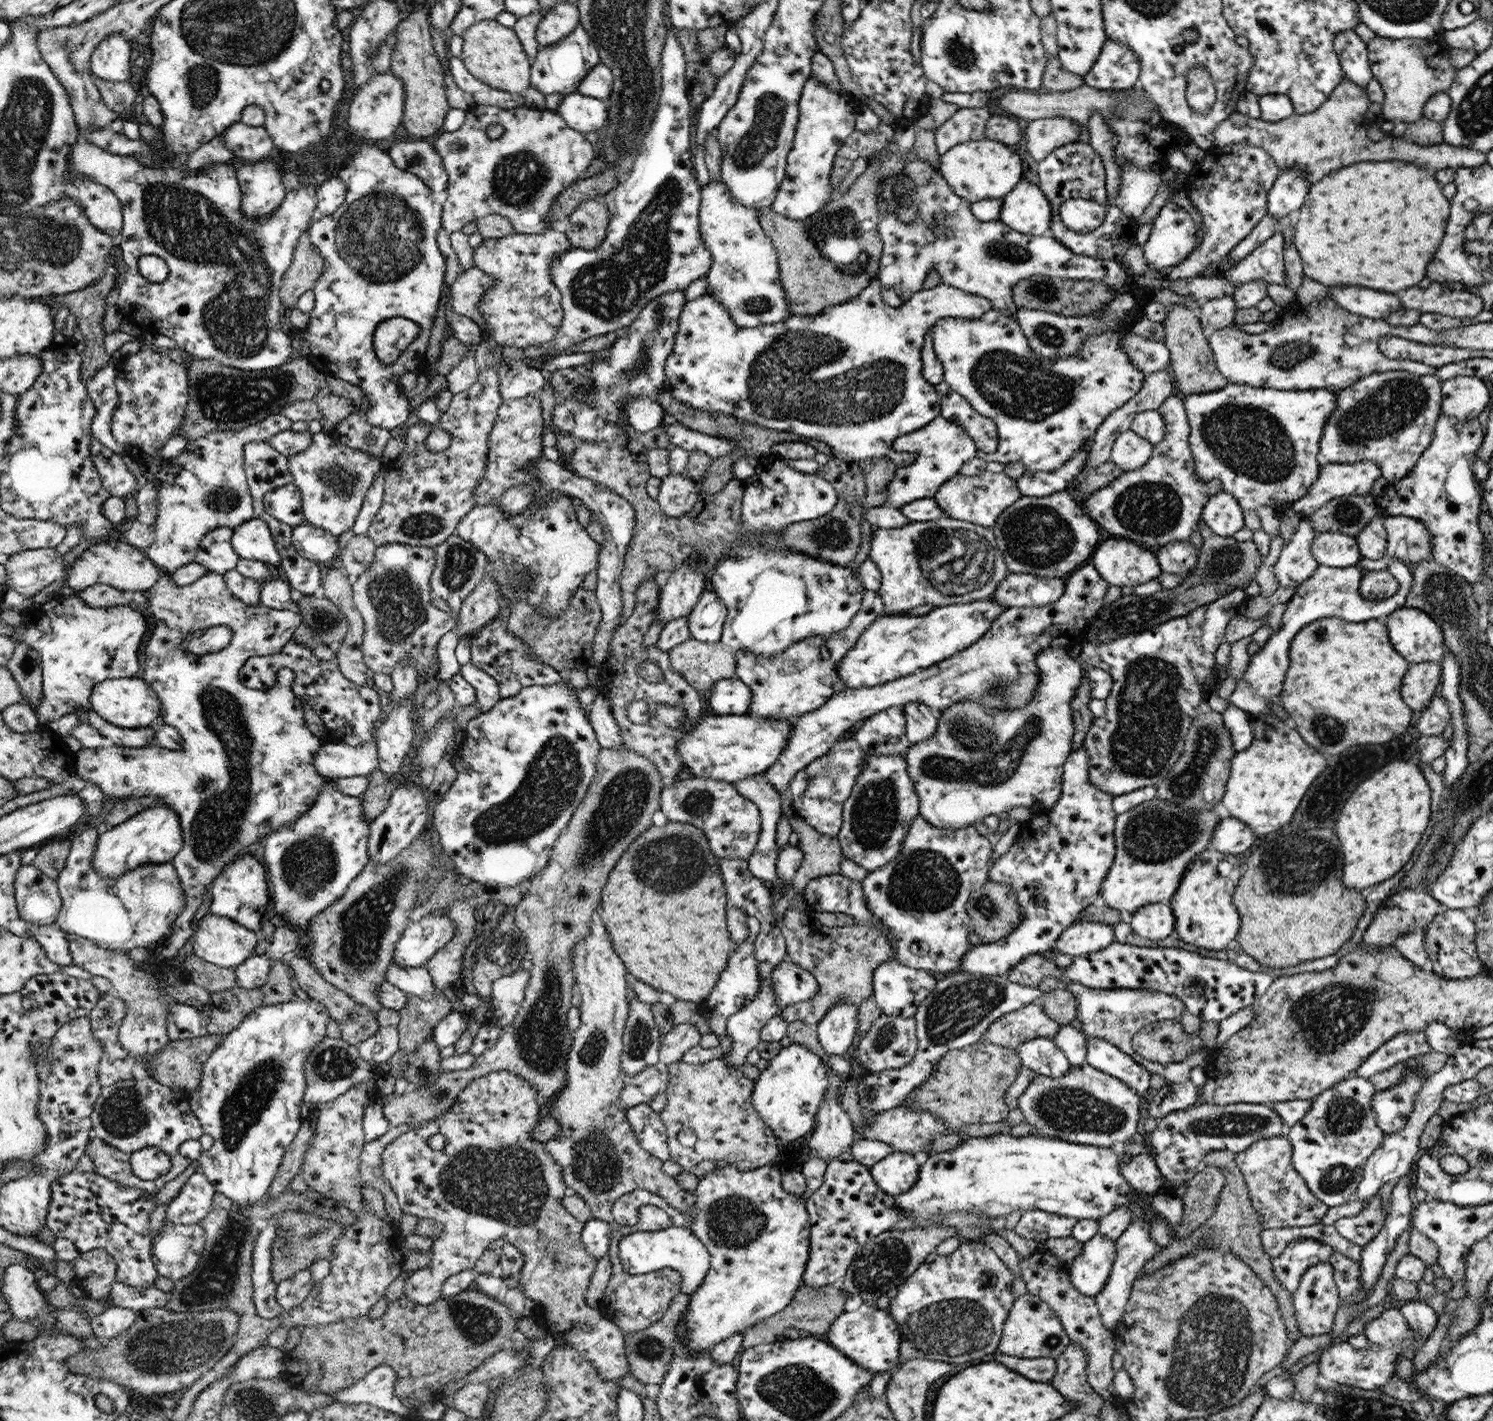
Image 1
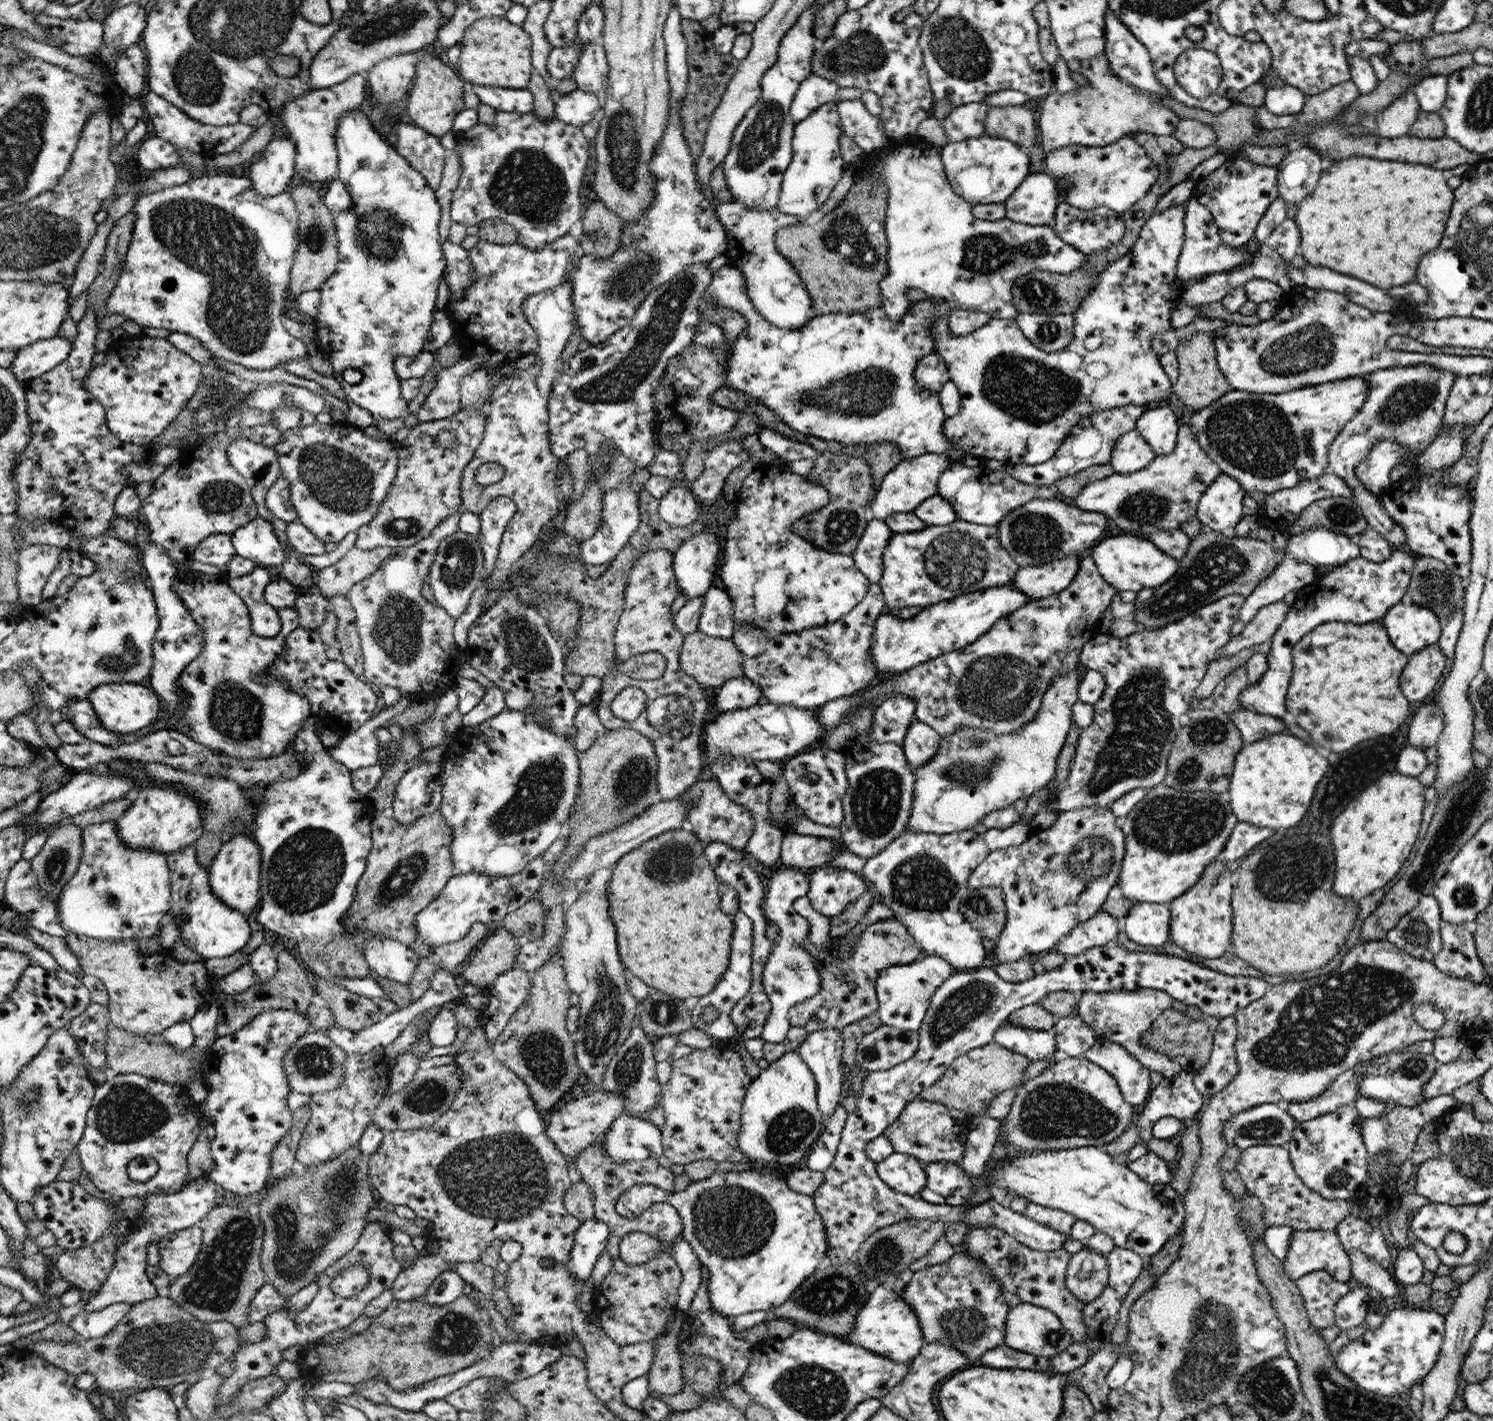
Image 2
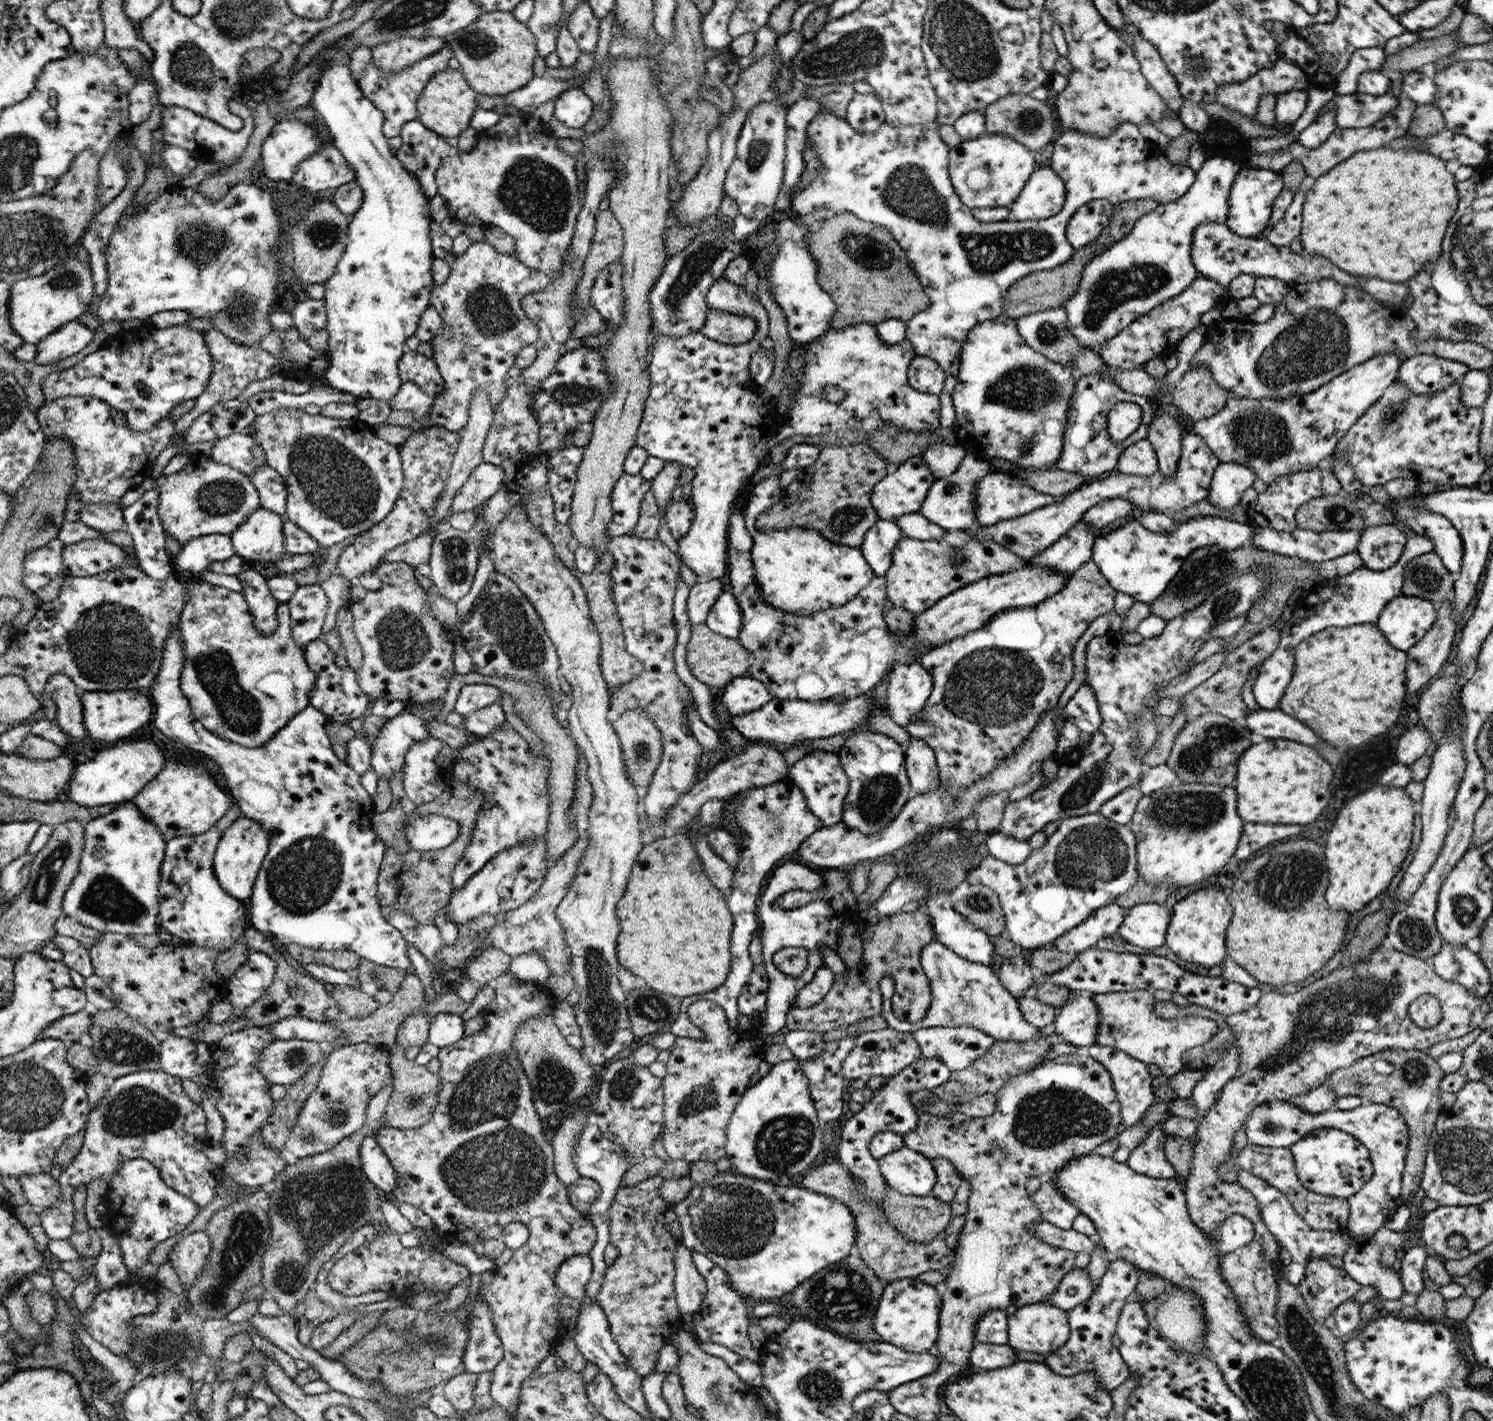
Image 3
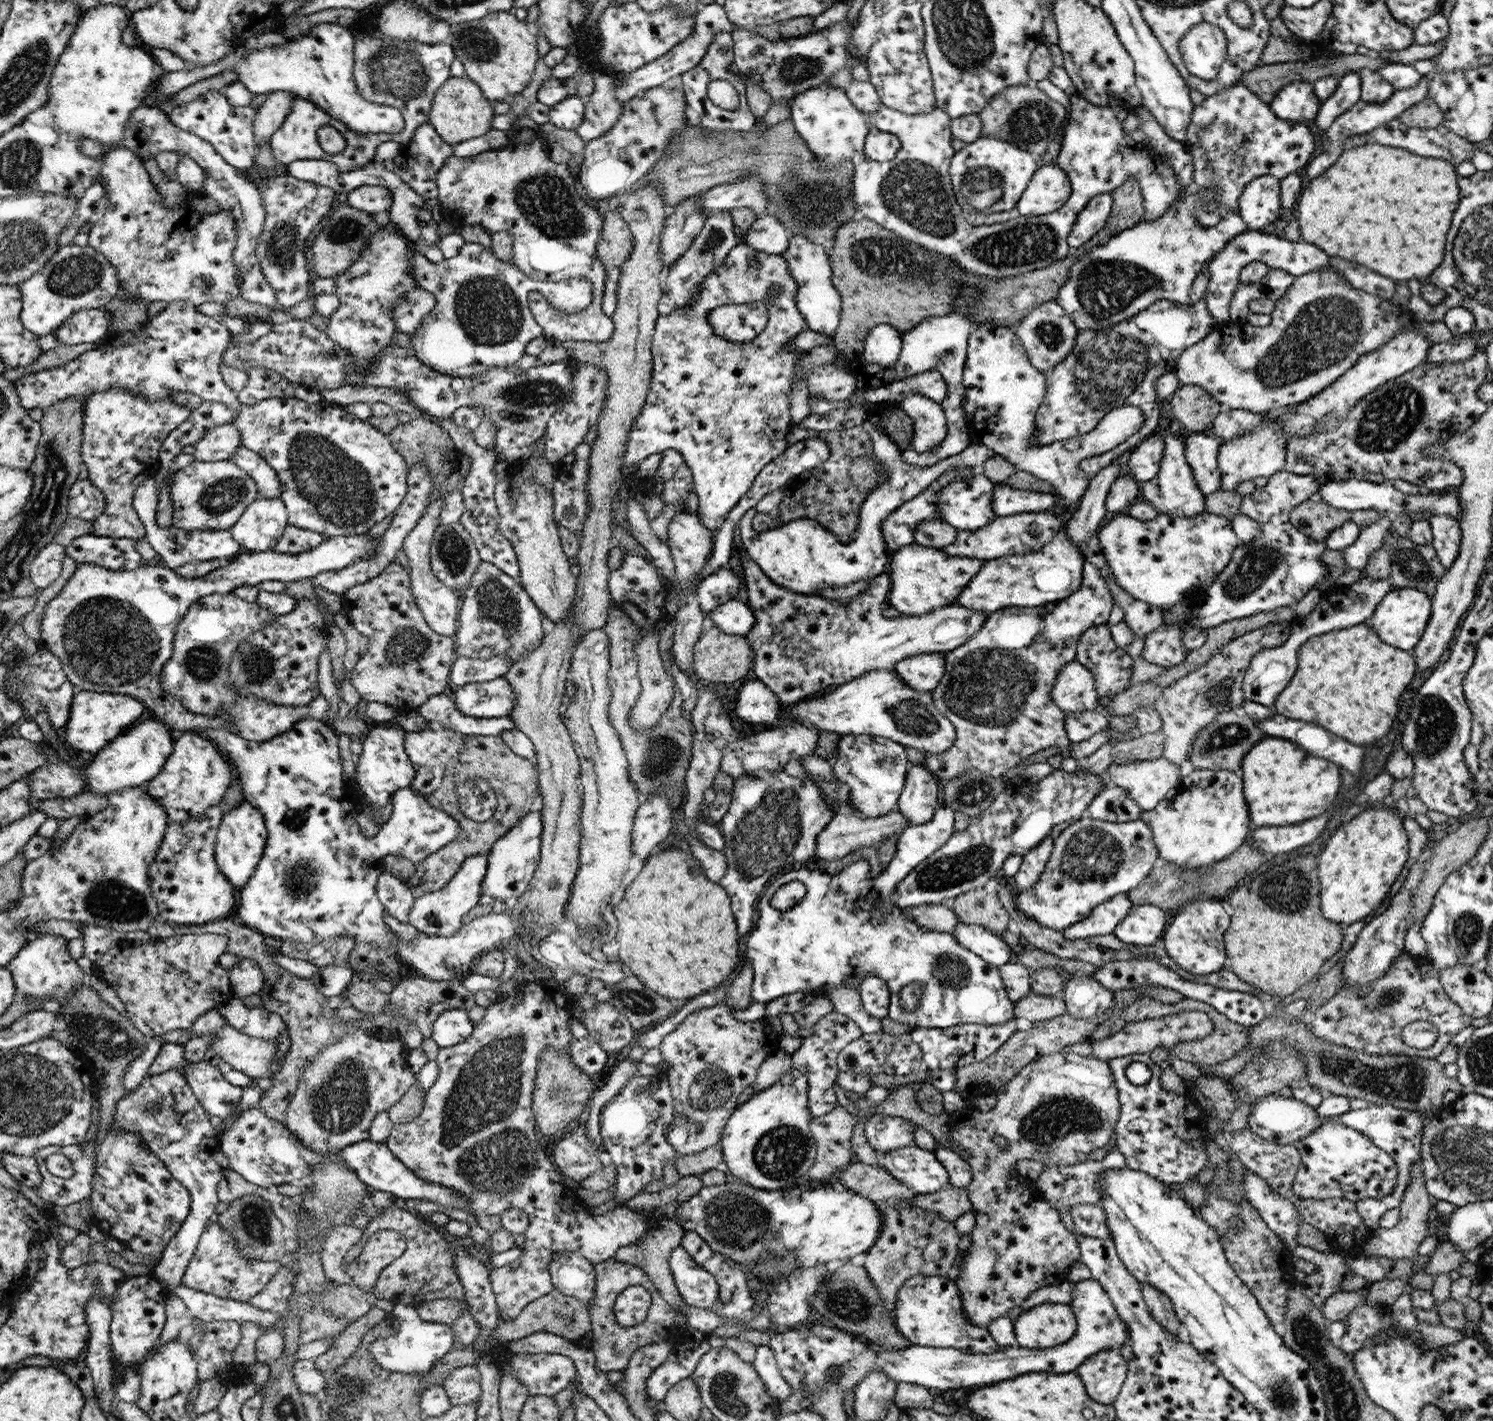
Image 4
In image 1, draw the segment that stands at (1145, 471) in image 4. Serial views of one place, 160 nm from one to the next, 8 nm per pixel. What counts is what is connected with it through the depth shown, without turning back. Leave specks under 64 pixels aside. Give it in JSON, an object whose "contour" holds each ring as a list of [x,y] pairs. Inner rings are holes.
{"contour":[[[1130,428],[1115,439],[1110,460],[1128,473],[1142,468],[1152,453],[1153,444]]]}

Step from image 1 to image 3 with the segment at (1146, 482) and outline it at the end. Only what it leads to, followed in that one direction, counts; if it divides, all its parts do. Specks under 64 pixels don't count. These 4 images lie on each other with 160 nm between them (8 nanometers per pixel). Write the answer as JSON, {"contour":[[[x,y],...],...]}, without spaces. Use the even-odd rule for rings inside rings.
{"contour":[[[1190,432],[1181,440],[1181,457],[1171,475],[1163,475],[1160,470],[1145,477],[1112,472],[1083,483],[1061,502],[1054,501],[1018,518],[980,525],[979,530],[975,532],[975,539],[992,539],[1000,544],[1000,547],[1027,561],[1038,556],[1042,550],[1050,548],[1051,544],[1082,519],[1087,510],[1107,498],[1123,498],[1133,504],[1134,511],[1139,509],[1142,513],[1159,512],[1172,518],[1175,512],[1182,512],[1195,502],[1207,498],[1215,468],[1220,463],[1219,458],[1208,448],[1206,441],[1196,433]]]}

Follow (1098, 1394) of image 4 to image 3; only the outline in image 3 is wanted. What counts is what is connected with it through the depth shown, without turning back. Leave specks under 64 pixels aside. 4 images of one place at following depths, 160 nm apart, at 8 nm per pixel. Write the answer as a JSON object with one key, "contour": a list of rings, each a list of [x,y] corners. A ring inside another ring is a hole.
{"contour":[[[1122,1259],[1111,1260],[1097,1291],[1088,1300],[1068,1311],[1070,1334],[1066,1344],[1047,1353],[1043,1363],[1060,1376],[1094,1371],[1108,1392],[1117,1389],[1130,1376],[1131,1370],[1123,1361],[1119,1348],[1112,1344],[1112,1336],[1116,1334],[1122,1306],[1127,1304],[1127,1299],[1136,1291],[1139,1273],[1132,1263]]]}

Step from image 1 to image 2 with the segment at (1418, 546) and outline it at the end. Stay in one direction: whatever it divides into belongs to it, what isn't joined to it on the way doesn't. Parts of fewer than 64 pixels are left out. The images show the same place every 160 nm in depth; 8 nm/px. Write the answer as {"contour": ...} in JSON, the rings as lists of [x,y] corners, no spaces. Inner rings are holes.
{"contour":[[[1428,364],[1378,369],[1371,372],[1365,376],[1369,384],[1365,403],[1330,443],[1328,471],[1346,479],[1346,484],[1350,485],[1354,496],[1357,497],[1355,500],[1361,505],[1369,527],[1385,536],[1394,551],[1408,549],[1406,531],[1385,513],[1386,510],[1380,502],[1382,495],[1372,494],[1355,478],[1356,465],[1366,458],[1377,440],[1397,440],[1399,444],[1403,444],[1413,452],[1407,461],[1398,463],[1393,468],[1392,476],[1404,476],[1416,464],[1418,455],[1422,454],[1437,436],[1438,429],[1443,424],[1446,401],[1456,377],[1458,376],[1452,372],[1438,370]]]}

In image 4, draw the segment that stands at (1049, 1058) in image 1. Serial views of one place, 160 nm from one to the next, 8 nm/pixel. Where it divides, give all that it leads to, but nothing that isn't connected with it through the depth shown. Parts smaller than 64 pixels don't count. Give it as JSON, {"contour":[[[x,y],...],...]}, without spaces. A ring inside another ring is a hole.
{"contour":[[[940,806],[934,813],[934,816],[922,826],[909,826],[906,827],[902,832],[900,832],[899,839],[897,842],[896,852],[893,859],[887,864],[887,867],[878,876],[873,876],[870,873],[869,860],[865,858],[859,858],[858,860],[850,860],[849,865],[843,868],[838,873],[824,873],[822,871],[811,871],[810,869],[793,869],[786,874],[783,874],[774,880],[768,888],[766,888],[765,895],[761,898],[761,903],[758,904],[758,922],[757,927],[754,928],[754,932],[750,933],[748,940],[746,940],[746,956],[748,956],[748,961],[754,969],[753,985],[751,990],[751,998],[757,1002],[770,1002],[774,999],[780,999],[781,996],[789,995],[793,992],[800,991],[818,991],[817,996],[827,996],[830,992],[830,987],[838,985],[848,985],[849,987],[859,988],[859,982],[866,975],[876,975],[886,982],[888,988],[890,989],[891,1003],[888,1005],[888,1017],[900,1024],[907,1024],[910,1029],[918,1028],[951,1028],[956,1025],[965,1025],[968,1023],[982,1024],[984,1026],[994,1026],[995,1024],[1004,1024],[1009,1020],[1015,1018],[1014,1007],[1015,1003],[1010,1000],[1008,993],[1005,989],[1005,984],[1001,979],[1001,972],[999,967],[987,964],[982,957],[970,952],[967,948],[964,948],[955,938],[953,933],[950,932],[934,932],[933,930],[927,930],[923,926],[918,926],[914,924],[913,920],[910,920],[908,916],[901,913],[902,908],[898,908],[896,903],[894,903],[894,892],[898,884],[914,870],[923,860],[926,860],[933,852],[936,852],[943,844],[946,844],[954,834],[954,823],[955,823],[956,811],[952,810],[950,807]],[[793,881],[800,881],[806,887],[806,896],[790,908],[790,910],[776,909],[772,905],[772,898],[774,894],[786,883],[792,883]],[[908,983],[914,983],[920,986],[920,991],[922,991],[921,1000],[919,1005],[915,1010],[907,1012],[905,1008],[901,1007],[901,988]]]}

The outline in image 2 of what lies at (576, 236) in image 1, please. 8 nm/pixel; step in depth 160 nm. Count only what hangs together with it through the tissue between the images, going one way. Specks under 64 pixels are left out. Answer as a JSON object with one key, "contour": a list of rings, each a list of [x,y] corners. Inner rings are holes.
{"contour":[[[594,201],[585,209],[578,227],[580,248],[587,255],[606,258],[621,246],[624,224],[602,201]]]}

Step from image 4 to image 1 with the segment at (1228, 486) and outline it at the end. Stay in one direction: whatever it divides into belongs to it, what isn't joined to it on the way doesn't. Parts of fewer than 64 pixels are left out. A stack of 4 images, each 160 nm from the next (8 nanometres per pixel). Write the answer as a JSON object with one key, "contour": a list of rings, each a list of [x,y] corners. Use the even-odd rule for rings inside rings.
{"contour":[[[1221,490],[1204,505],[1201,518],[1214,534],[1228,537],[1244,528],[1242,512],[1242,507],[1234,495]]]}

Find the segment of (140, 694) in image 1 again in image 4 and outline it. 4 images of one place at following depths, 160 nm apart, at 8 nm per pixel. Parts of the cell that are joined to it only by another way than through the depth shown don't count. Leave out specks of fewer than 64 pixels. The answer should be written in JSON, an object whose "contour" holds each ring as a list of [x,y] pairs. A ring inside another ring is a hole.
{"contour":[[[77,689],[72,700],[70,718],[59,732],[61,739],[73,753],[90,757],[142,720],[142,714],[147,710],[144,706],[129,695]]]}

